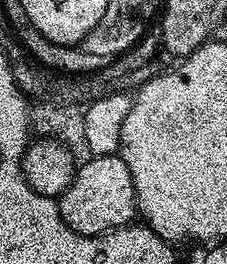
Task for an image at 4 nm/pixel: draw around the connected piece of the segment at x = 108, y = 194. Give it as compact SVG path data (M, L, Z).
M94 154L87 164L77 165L74 181L68 190L57 197L56 203L62 221L72 230L85 236L102 236L117 228L127 227L130 219L135 219L138 211L136 190L132 186L132 174L128 174L128 166L124 166L121 155Z

